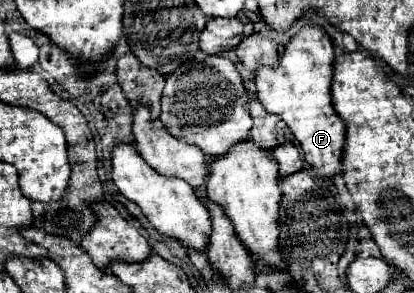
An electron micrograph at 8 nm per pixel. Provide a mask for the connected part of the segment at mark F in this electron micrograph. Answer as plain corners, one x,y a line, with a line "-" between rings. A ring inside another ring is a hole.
307,19
307,25
291,37
285,49
279,55
275,67
257,69
255,85
257,85
257,99
269,111
279,115
287,127
293,131
295,139
299,141
301,153
307,163
319,169
321,177
333,177
341,173
341,151
345,143
345,123
337,117
331,109
331,73
333,73
333,43
329,35

